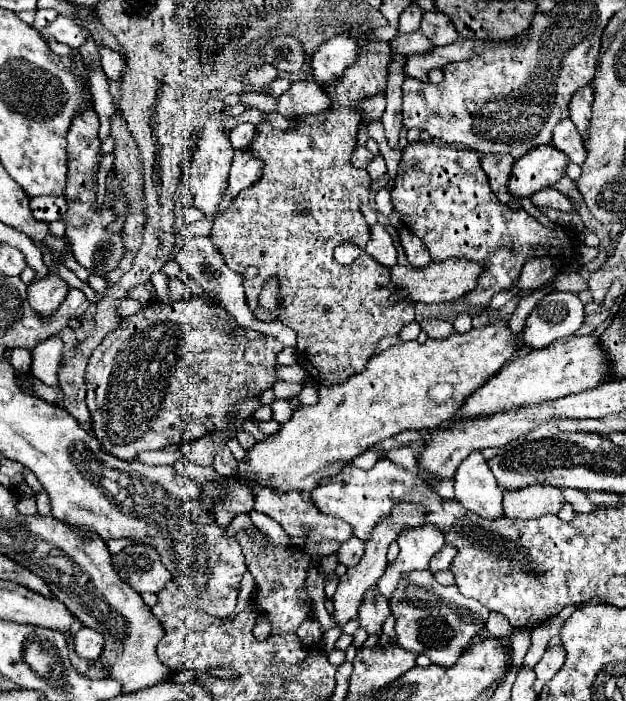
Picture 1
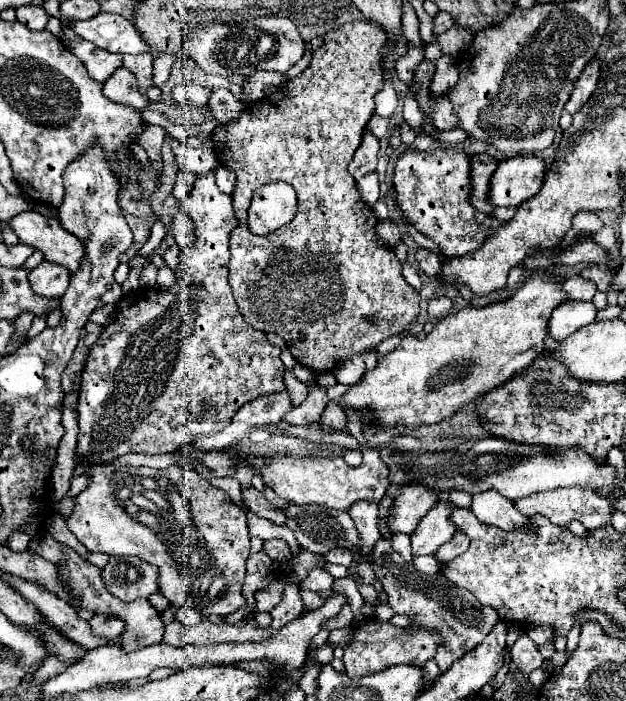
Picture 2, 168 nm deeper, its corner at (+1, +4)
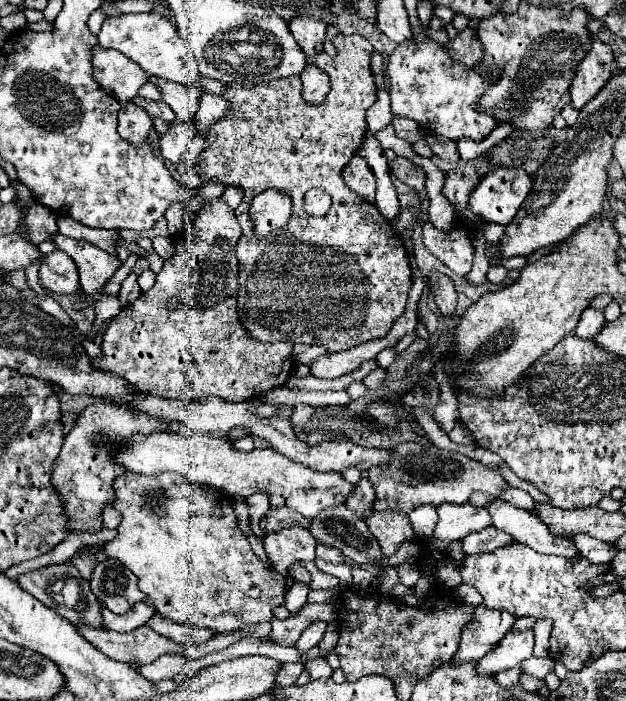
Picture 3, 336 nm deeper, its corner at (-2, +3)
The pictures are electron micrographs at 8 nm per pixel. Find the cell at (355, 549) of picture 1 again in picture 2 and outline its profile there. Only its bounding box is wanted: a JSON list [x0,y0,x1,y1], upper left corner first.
[327,548,353,566]

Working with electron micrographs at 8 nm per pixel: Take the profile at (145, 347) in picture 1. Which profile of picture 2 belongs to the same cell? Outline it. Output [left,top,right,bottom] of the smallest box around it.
[77,174,285,462]

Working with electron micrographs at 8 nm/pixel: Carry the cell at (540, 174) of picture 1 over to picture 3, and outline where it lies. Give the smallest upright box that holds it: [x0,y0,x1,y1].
[468,169,532,225]

